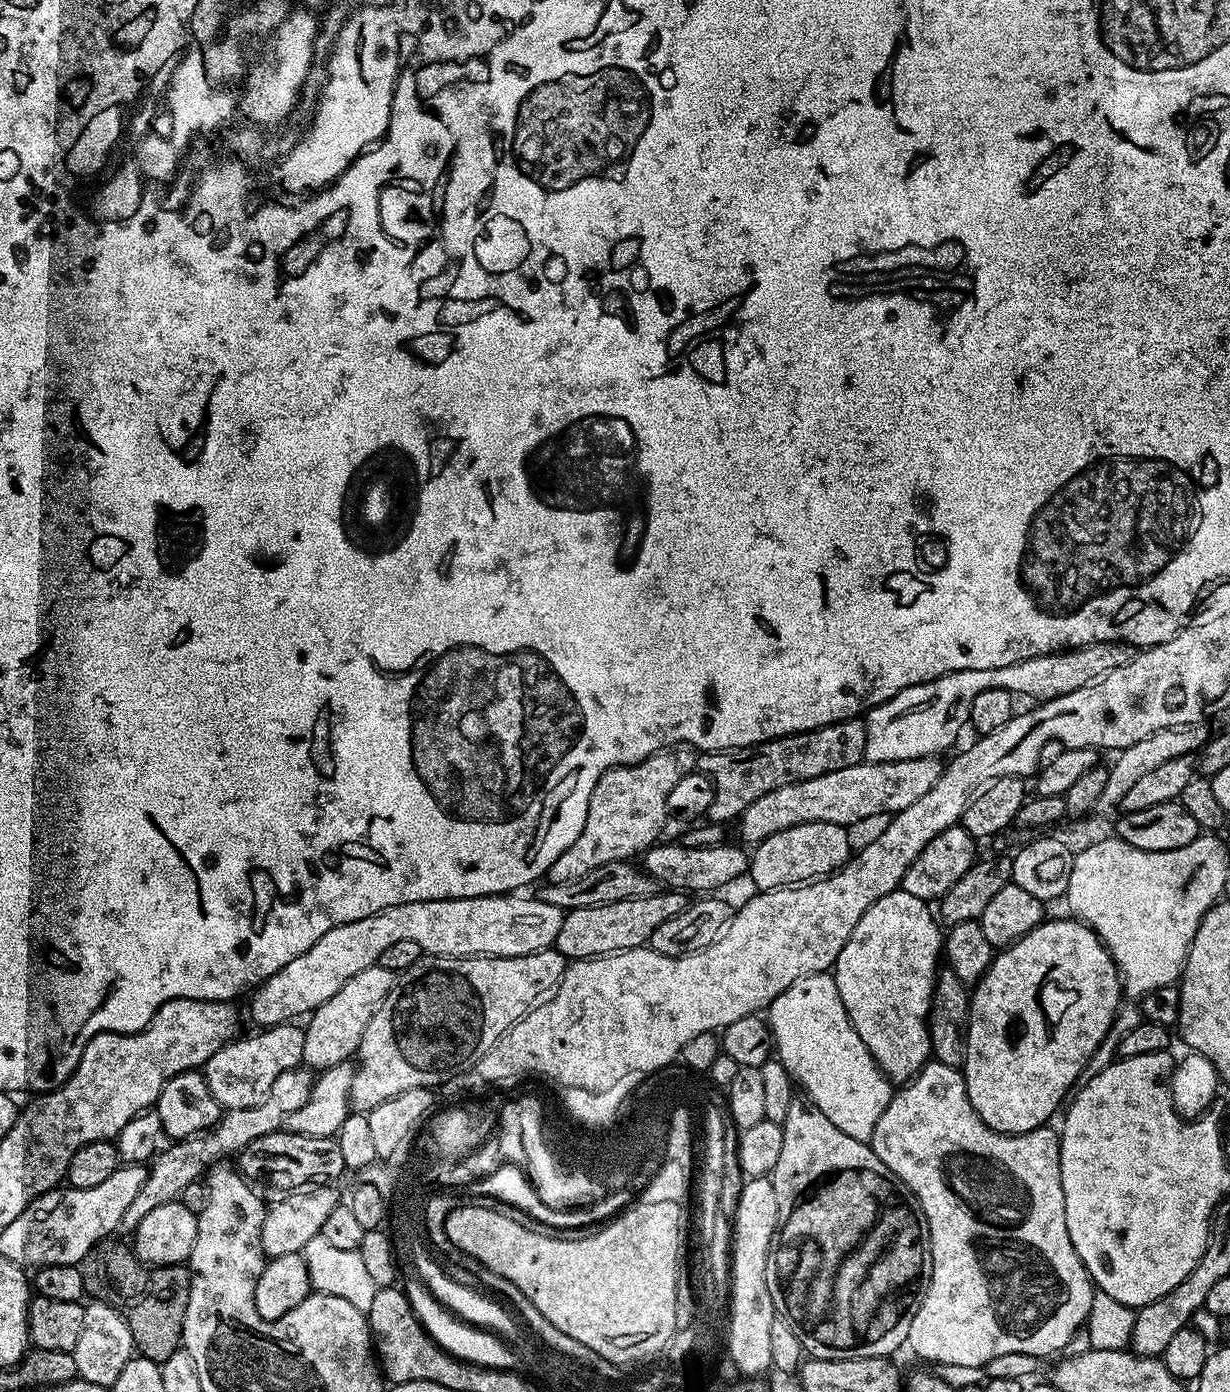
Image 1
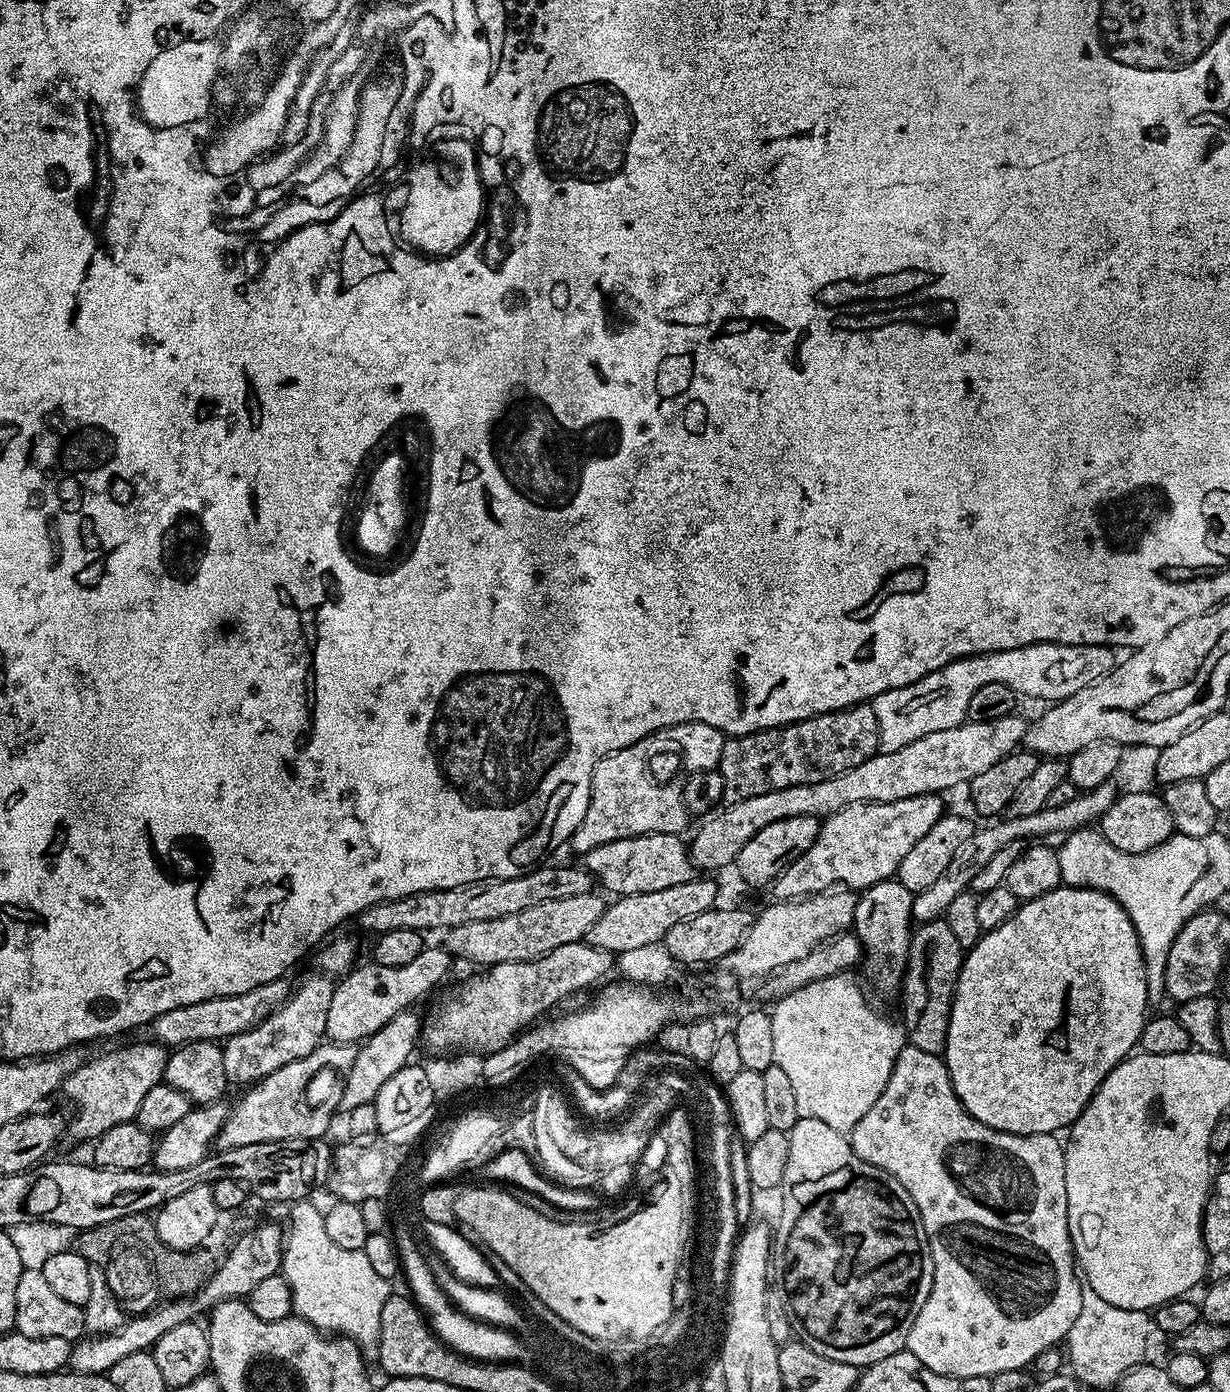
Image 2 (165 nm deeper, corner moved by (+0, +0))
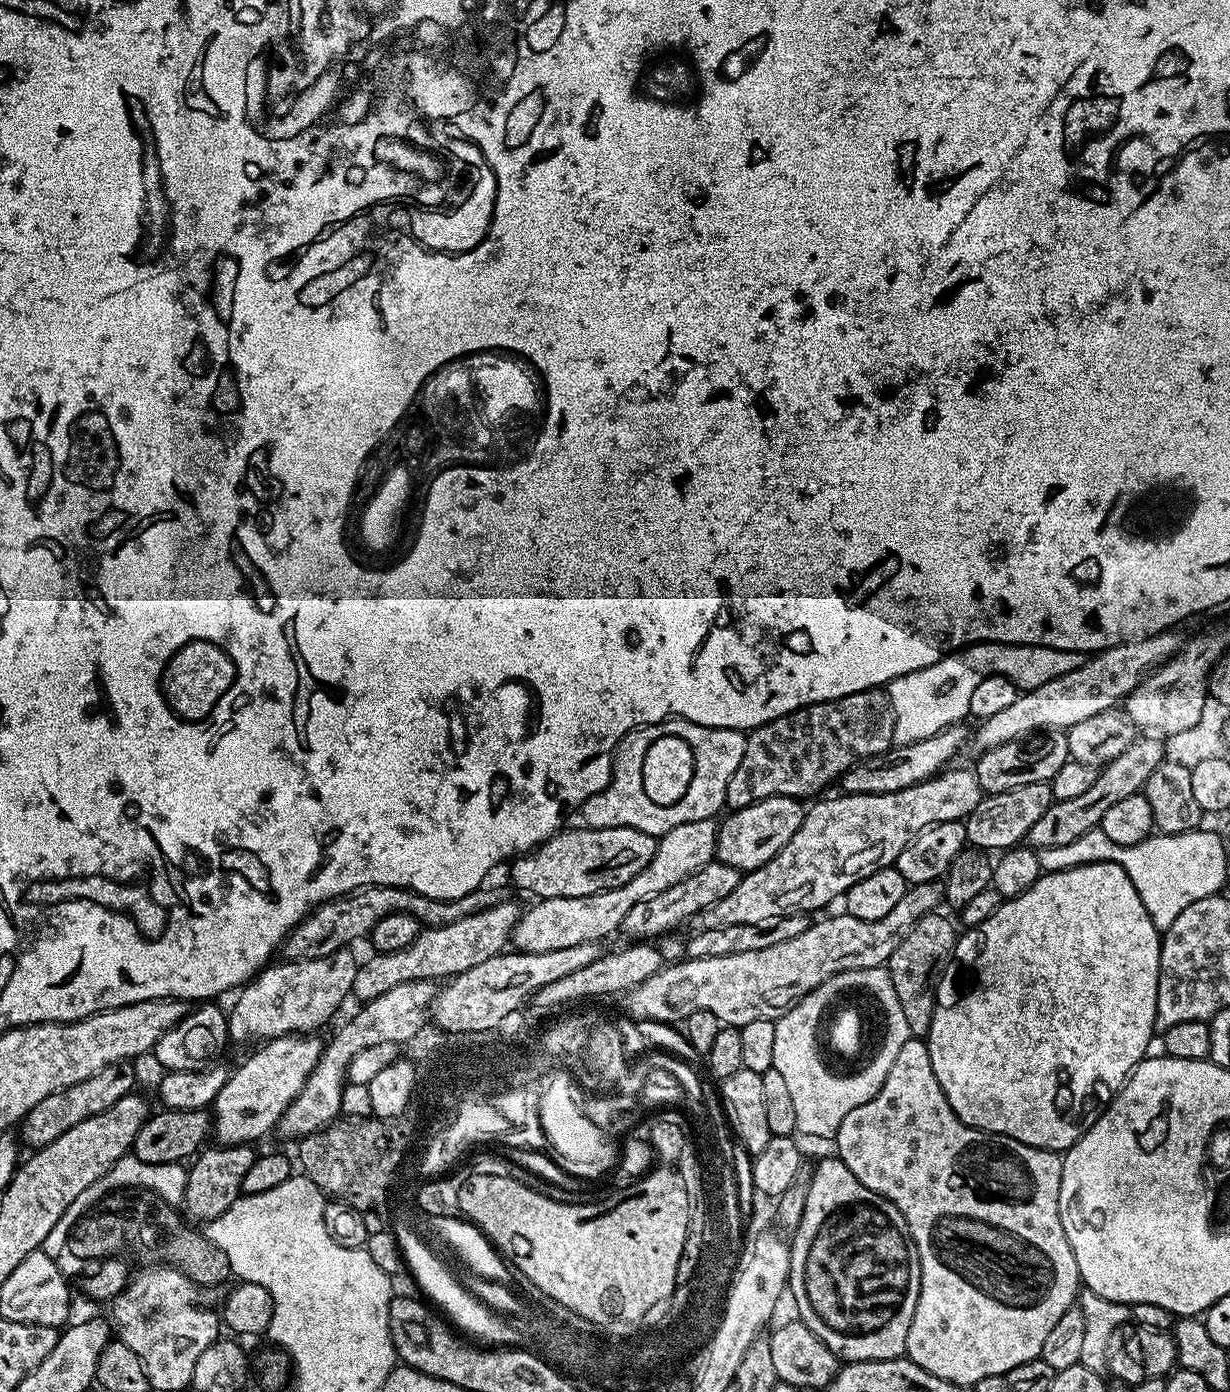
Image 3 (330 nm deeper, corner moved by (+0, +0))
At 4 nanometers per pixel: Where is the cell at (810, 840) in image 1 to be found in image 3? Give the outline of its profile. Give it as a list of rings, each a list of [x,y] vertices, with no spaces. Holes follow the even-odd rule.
[[[775,796],[729,811],[729,816],[725,815],[719,821],[715,859],[726,866],[734,866],[741,874],[753,872],[758,866],[770,862],[770,858],[798,834],[798,826],[802,826],[806,811],[805,805],[800,804],[803,803],[794,796]]]

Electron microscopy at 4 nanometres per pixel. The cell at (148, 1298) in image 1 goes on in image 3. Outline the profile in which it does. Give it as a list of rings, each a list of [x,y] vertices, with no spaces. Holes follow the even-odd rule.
[[[126,1188],[119,1194],[108,1194],[97,1200],[100,1201],[96,1208],[82,1213],[68,1232],[68,1252],[80,1262],[127,1254],[133,1261],[141,1260],[144,1266],[177,1268],[196,1286],[220,1284],[232,1276],[230,1258],[207,1240],[203,1231],[195,1232],[193,1225],[173,1205],[158,1198],[151,1188]]]

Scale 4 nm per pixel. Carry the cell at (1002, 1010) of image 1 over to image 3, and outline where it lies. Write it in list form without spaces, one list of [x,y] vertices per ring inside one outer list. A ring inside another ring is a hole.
[[[1094,862],[1093,864],[1083,864],[1082,866],[1067,868],[1061,872],[1045,872],[1036,879],[1034,886],[1030,886],[1030,890],[1005,899],[998,906],[998,910],[994,910],[994,914],[990,914],[990,918],[986,918],[986,922],[982,922],[977,928],[967,929],[957,939],[956,949],[952,952],[951,961],[940,974],[936,986],[934,1018],[930,1022],[930,1030],[926,1037],[928,1053],[930,1054],[930,1066],[934,1066],[934,1078],[938,1078],[938,1086],[942,1086],[942,1094],[946,1094],[946,1098],[950,1102],[954,1114],[958,1114],[958,1118],[962,1122],[969,1124],[971,1128],[981,1128],[984,1132],[993,1132],[999,1136],[1009,1136],[1026,1146],[1034,1146],[1035,1148],[1061,1154],[1072,1148],[1074,1142],[1078,1142],[1078,1138],[1082,1138],[1082,1134],[1086,1134],[1086,1130],[1090,1130],[1090,1126],[1094,1126],[1097,1118],[1108,1109],[1108,1105],[1112,1103],[1112,1097],[1124,1087],[1124,1081],[1132,1075],[1132,1071],[1136,1069],[1137,1064],[1149,1055],[1150,1049],[1148,1049],[1148,1043],[1152,1040],[1152,1032],[1155,1033],[1157,1031],[1156,1003],[1158,1002],[1161,939],[1161,929],[1156,928],[1150,918],[1150,914],[1146,914],[1146,906],[1142,906],[1142,898],[1138,898],[1138,890],[1134,890],[1134,882],[1130,882],[1130,874],[1126,874],[1126,870],[1122,870],[1122,866],[1118,866],[1114,862]]]

